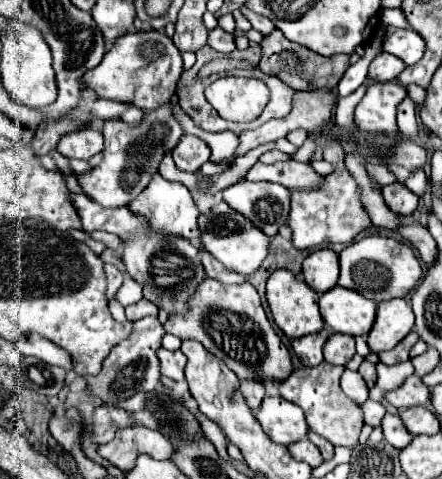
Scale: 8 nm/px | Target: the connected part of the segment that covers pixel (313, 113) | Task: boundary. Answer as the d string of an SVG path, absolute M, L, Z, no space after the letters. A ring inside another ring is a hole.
M297 91L295 97L293 97L293 109L287 117L283 117L279 121L267 121L267 123L263 123L261 127L257 127L253 131L243 131L239 135L239 147L237 147L235 155L229 157L229 159L223 159L221 163L231 163L231 161L235 161L235 157L245 155L247 151L259 147L261 143L269 143L269 141L275 141L279 137L285 137L293 129L305 129L307 133L325 131L327 125L331 125L331 109L333 109L335 101L337 101L337 95L333 91Z

